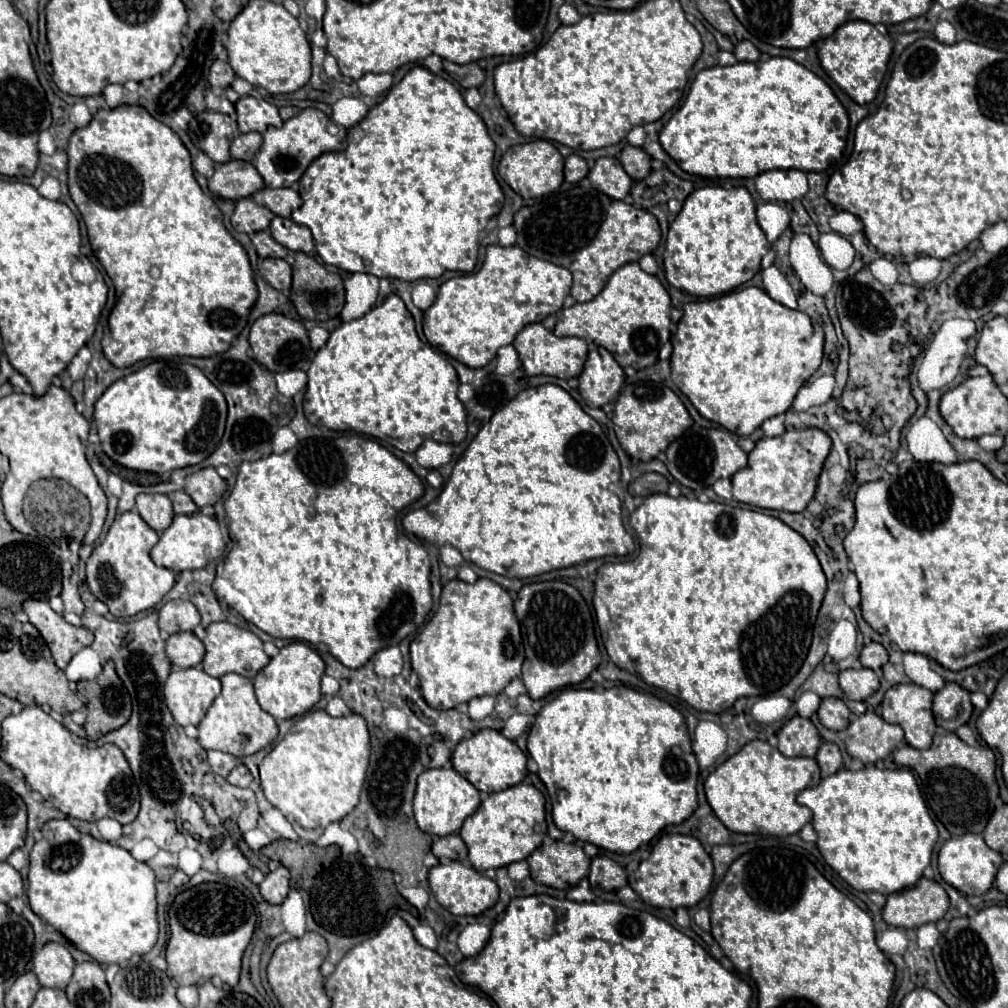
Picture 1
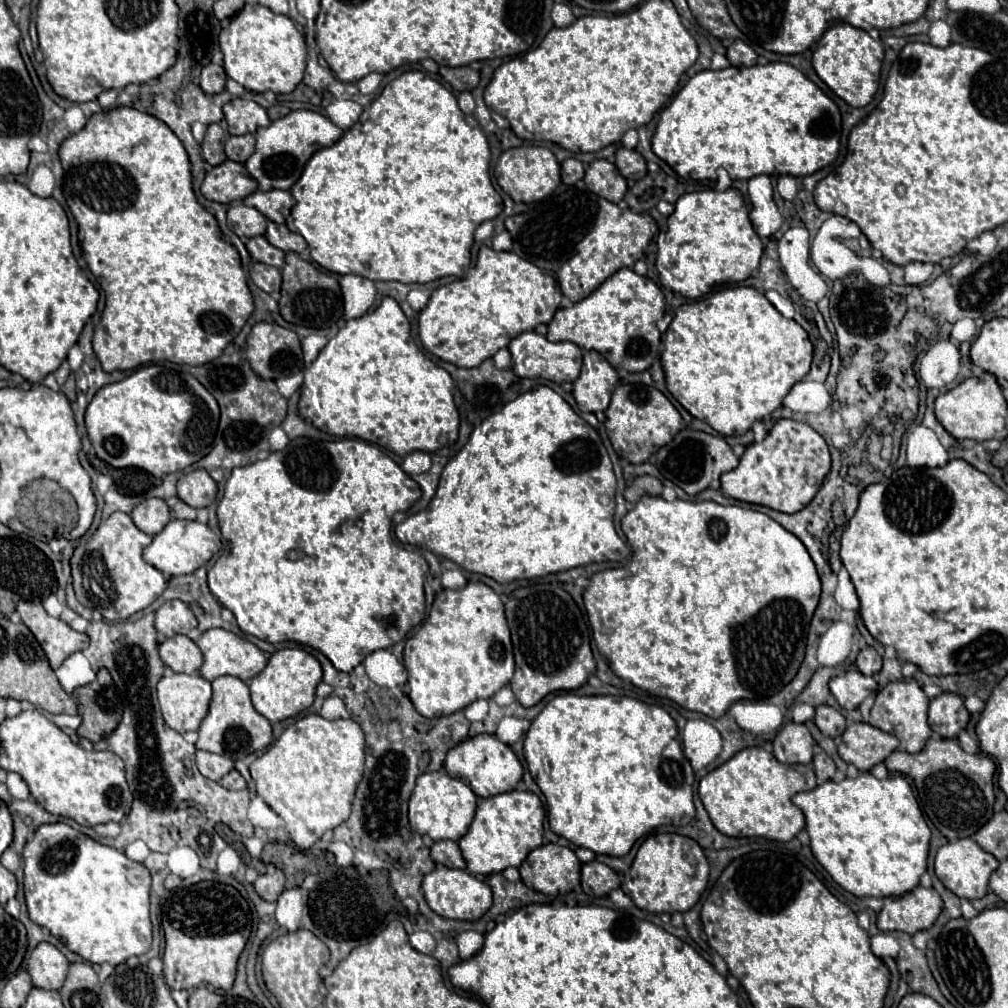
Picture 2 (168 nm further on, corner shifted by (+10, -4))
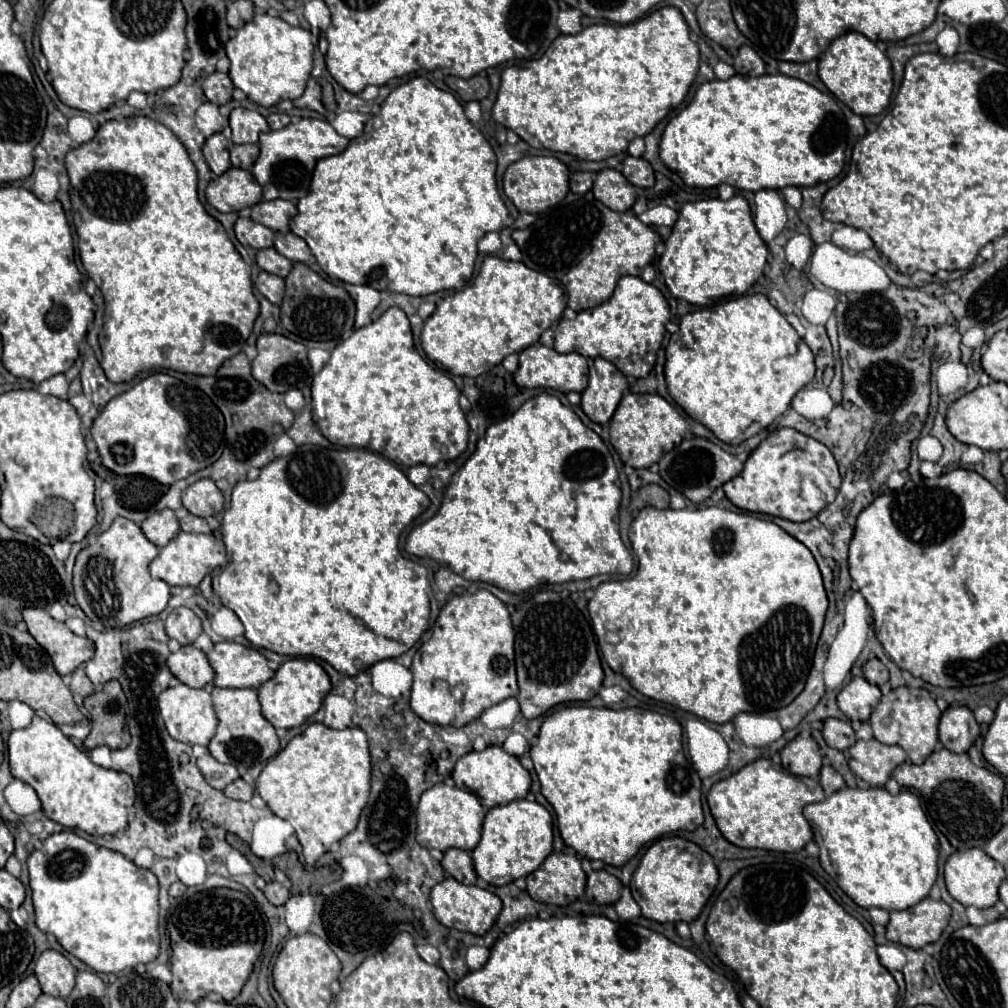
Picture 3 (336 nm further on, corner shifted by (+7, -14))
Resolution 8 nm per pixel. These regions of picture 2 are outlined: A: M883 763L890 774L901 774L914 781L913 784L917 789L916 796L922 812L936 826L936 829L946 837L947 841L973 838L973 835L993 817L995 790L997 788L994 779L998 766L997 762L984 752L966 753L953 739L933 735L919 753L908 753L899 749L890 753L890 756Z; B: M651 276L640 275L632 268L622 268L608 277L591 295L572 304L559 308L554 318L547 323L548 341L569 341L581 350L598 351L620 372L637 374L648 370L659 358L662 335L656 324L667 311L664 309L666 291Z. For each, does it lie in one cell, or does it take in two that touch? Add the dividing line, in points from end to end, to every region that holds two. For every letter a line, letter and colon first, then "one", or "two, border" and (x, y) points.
A: one
B: one

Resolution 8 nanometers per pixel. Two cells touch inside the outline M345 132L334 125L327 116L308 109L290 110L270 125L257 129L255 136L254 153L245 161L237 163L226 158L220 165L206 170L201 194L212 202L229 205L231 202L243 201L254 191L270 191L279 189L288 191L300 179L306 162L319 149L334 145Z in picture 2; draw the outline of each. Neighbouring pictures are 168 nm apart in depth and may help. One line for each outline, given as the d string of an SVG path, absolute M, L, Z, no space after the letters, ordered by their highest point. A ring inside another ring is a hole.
M308 109L290 110L270 125L257 129L254 153L245 161L246 170L258 181L260 191L279 189L288 191L300 179L306 162L319 149L334 145L345 132L327 116Z
M226 158L220 165L206 170L201 194L212 202L229 205L243 201L246 196L259 190L258 181L248 173L245 164Z

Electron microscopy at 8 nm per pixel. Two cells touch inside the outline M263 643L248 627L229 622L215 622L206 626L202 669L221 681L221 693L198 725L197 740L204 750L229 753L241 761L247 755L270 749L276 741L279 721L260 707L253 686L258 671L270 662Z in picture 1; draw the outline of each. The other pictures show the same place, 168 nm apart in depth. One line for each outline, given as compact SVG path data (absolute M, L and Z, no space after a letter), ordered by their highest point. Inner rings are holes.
M229 622L208 624L206 637L203 640L205 655L202 658L202 669L216 679L226 673L238 673L238 675L254 680L258 671L270 662L270 657L265 653L263 643L248 627L243 628Z
M226 673L221 678L221 693L214 699L198 725L198 743L204 750L222 751L240 761L262 749L270 749L277 739L279 721L258 704L253 680L238 673Z

